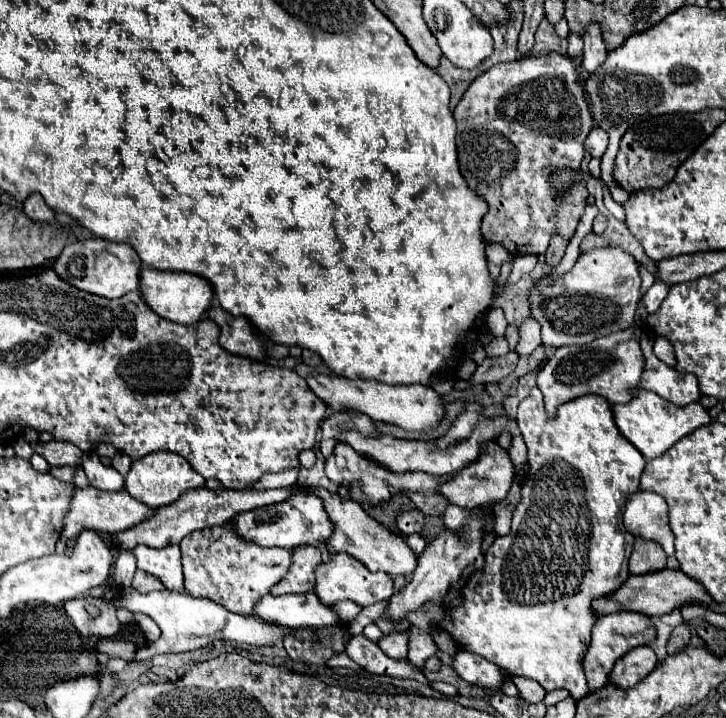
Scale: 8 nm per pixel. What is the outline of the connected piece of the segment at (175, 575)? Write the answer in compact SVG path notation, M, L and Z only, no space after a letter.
M138 544L136 548L132 548L132 554L136 556L138 570L156 576L168 590L176 590L176 592L184 590L180 548L176 544L170 544L160 550Z

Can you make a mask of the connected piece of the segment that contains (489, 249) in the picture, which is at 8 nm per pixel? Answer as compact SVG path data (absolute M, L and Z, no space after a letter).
M496 244L486 246L486 256L488 256L488 262L494 262L496 266L502 266L504 262L508 262L512 258L508 254L508 250L504 250L504 246L496 246Z

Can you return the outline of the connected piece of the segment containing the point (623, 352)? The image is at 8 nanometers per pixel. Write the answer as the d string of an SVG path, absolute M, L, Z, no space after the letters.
M628 328L620 334L608 334L604 338L598 338L588 346L564 346L560 350L554 350L552 358L538 372L536 386L544 394L546 414L554 416L558 406L586 394L598 394L610 404L628 402L630 390L638 388L642 368L644 356L640 350L640 330Z

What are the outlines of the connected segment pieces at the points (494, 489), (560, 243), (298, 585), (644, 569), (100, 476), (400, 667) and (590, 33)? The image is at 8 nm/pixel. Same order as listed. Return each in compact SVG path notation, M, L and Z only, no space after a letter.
M488 442L480 458L474 464L460 470L452 480L444 482L440 486L440 492L450 500L450 504L456 504L462 508L476 508L484 504L494 504L496 500L504 500L512 480L514 480L514 464L510 460L510 454L504 448L500 448L496 442Z
M560 234L552 236L550 246L548 246L548 250L546 250L546 262L548 262L550 266L556 266L556 264L562 260L562 256L564 256L566 246L568 246L568 240L566 240L566 238L562 238Z
M300 546L300 550L294 550L292 556L292 568L280 580L274 588L274 596L284 596L284 594L298 594L298 592L308 592L314 590L316 586L316 576L314 570L320 564L320 550L312 546Z
M636 538L630 556L630 574L648 574L666 568L666 552L652 540Z
M86 452L82 456L82 468L90 480L90 486L98 490L122 490L124 488L124 478L112 468L104 466L96 452Z
M355 636L347 644L345 652L360 664L367 672L372 674L388 674L388 676L398 676L398 678L416 678L417 681L430 685L423 672L418 672L412 668L410 662L400 664L400 660L388 658L376 642L370 642L366 636Z
M588 24L588 30L584 34L584 60L582 66L588 70L588 74L594 74L600 64L606 60L606 44L600 36L600 28L596 24Z

